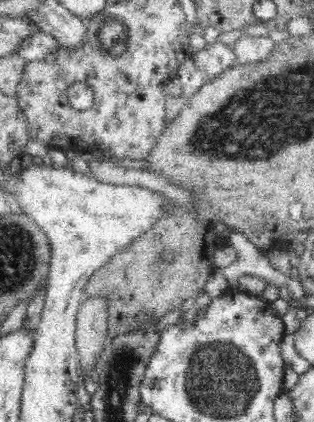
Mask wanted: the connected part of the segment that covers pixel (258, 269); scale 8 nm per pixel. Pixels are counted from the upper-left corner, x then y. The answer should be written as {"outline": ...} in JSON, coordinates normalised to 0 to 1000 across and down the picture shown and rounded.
{"outline":[[[755,545],[726,552],[729,576],[752,597],[752,614],[726,630],[704,635],[736,687],[752,687],[761,661],[774,654],[818,654],[860,666],[876,678],[908,675],[917,680],[939,666],[939,649],[914,652],[889,637],[876,637],[857,621],[857,611],[787,566],[787,559]]]}

